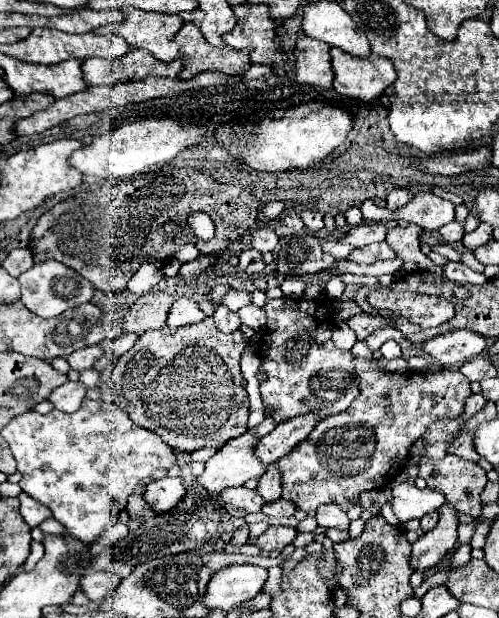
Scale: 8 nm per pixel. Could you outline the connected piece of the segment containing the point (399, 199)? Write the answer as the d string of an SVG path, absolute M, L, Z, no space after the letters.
M397 188L397 190L389 192L389 196L387 196L387 208L395 210L395 208L405 206L409 202L409 198L415 196L415 194L419 194L419 190L413 190L413 188Z

